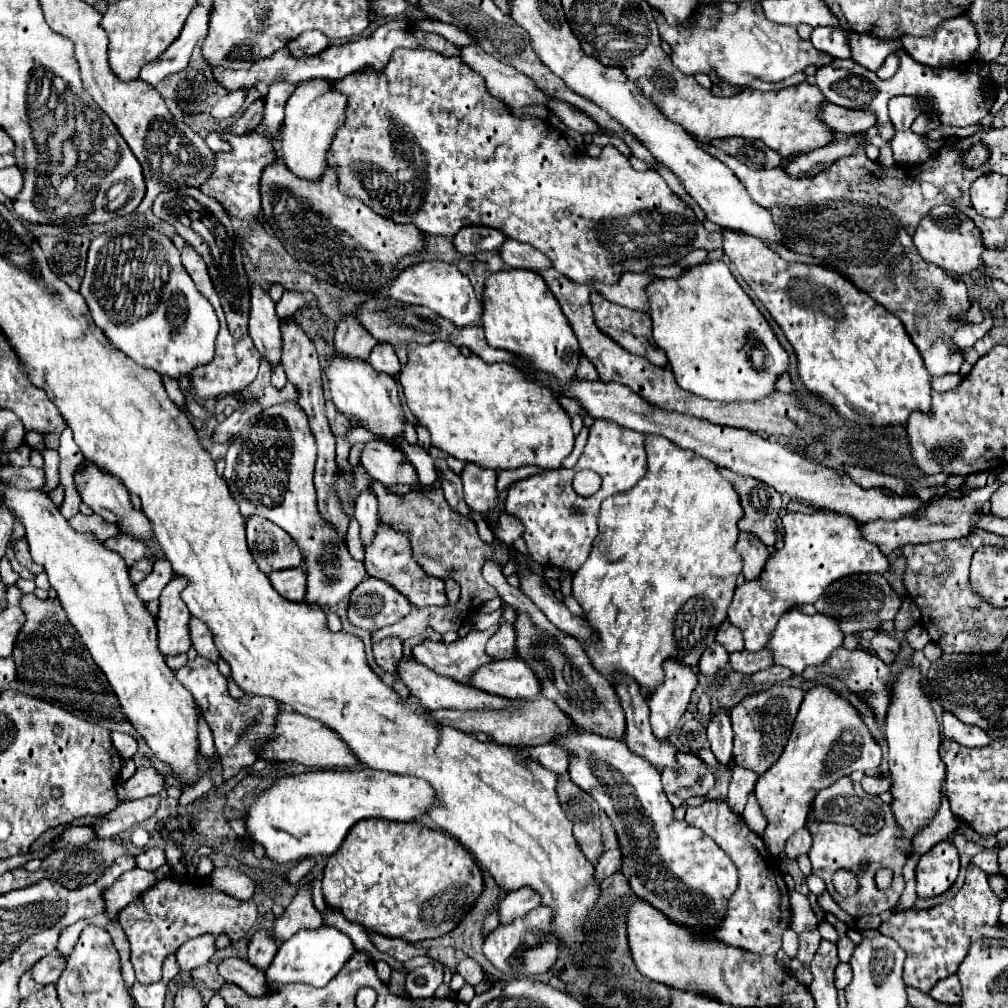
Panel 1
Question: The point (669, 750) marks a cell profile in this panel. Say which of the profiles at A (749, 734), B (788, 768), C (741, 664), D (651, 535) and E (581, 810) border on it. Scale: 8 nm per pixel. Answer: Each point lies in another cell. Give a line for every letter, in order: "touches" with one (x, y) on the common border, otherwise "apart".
A: apart
B: apart
C: apart
D: touches (631, 678)
E: apart

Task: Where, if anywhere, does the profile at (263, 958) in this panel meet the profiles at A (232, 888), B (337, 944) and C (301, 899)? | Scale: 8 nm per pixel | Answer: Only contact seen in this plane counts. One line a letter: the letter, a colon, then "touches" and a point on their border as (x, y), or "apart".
A: apart
B: touches (273, 957)
C: touches (274, 935)

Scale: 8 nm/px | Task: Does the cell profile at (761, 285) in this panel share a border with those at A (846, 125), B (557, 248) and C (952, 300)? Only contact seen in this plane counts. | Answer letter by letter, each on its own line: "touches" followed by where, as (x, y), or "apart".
A: apart
B: touches (721, 236)
C: touches (919, 352)

